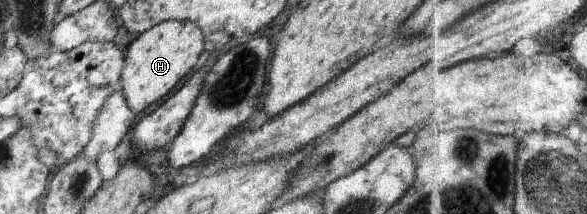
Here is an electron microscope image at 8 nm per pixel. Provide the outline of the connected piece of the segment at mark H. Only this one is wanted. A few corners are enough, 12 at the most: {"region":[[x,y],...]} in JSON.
{"region":[[164,21],[128,46],[120,90],[138,114],[196,66],[193,22]]}

